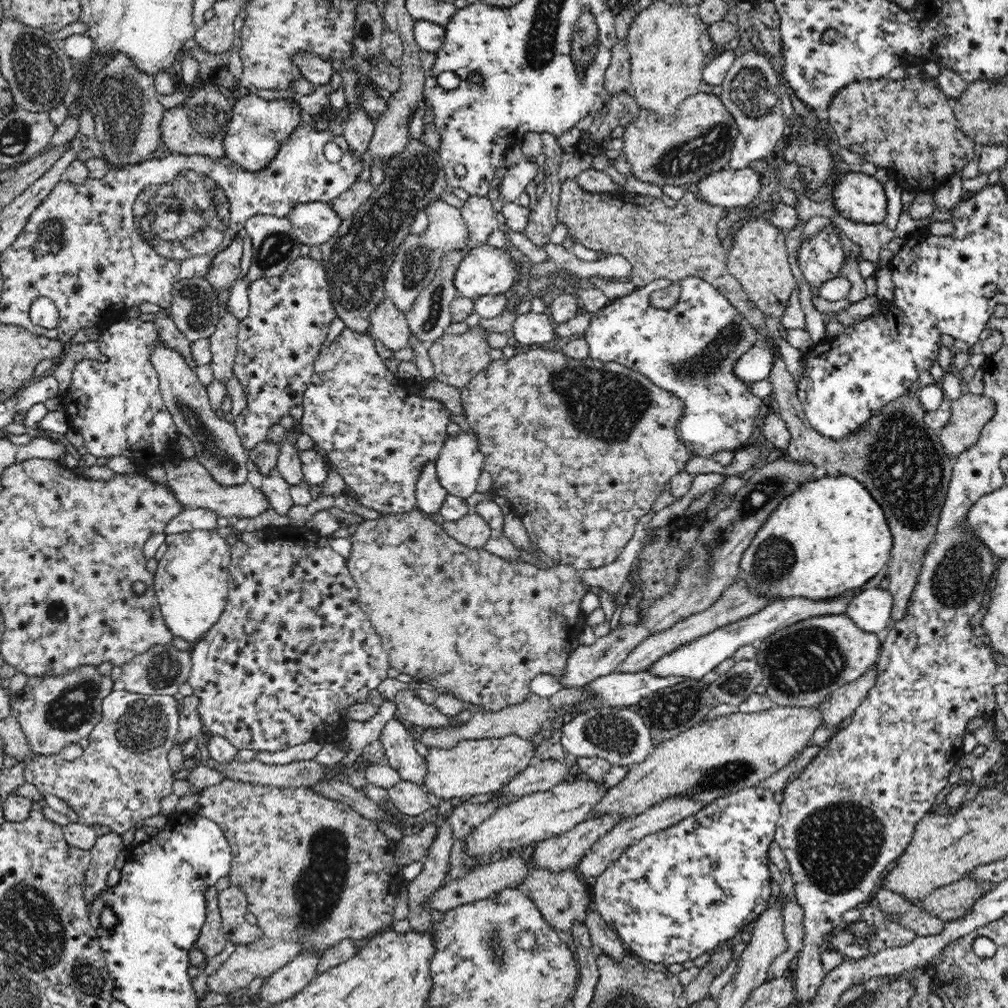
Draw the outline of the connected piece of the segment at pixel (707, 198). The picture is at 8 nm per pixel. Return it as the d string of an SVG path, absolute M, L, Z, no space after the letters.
M751 168L723 169L697 183L702 201L724 209L748 207L763 190L759 175Z

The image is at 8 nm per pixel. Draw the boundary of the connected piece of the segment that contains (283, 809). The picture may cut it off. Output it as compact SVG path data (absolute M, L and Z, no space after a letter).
M226 779L221 783L216 783L214 786L207 786L199 790L198 802L193 813L209 818L222 829L232 851L232 864L229 872L231 885L238 887L248 898L247 910L256 916L256 925L260 929L260 936L254 942L237 945L237 949L230 958L215 973L209 976L207 985L212 992L218 992L218 994L232 993L248 986L254 978L270 976L281 966L292 962L296 955L300 953L310 951L310 953L322 956L325 950L338 944L341 940L352 939L356 942L364 943L374 935L391 927L396 897L404 885L402 873L394 861L395 853L392 839L389 839L388 835L378 826L378 822L362 816L354 807L348 806L345 802L322 796L313 787L279 789L262 784L253 784L252 782Z

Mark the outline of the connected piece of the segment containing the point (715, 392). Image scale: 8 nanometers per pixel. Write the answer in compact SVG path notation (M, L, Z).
M688 276L681 282L681 298L669 310L654 308L648 302L655 290L666 288L672 282L667 279L652 281L639 287L634 293L612 300L598 312L590 312L590 324L582 334L589 346L589 357L602 362L617 362L648 377L656 386L680 398L684 404L676 434L682 443L692 451L693 456L713 458L714 453L743 449L752 436L754 427L768 411L768 398L753 393L753 383L736 376L733 366L740 357L758 342L755 326L709 282Z

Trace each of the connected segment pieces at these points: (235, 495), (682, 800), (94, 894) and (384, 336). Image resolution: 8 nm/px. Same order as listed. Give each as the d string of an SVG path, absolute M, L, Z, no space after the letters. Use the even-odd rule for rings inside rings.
M194 458L175 463L167 462L166 464L153 462L152 466L142 469L140 475L144 475L150 481L160 483L160 485L166 485L170 489L170 493L178 499L178 503L182 505L182 508L202 508L216 513L218 517L227 519L235 517L254 518L262 514L266 508L270 509L270 503L268 503L266 495L253 488L251 483L231 487L222 486L220 483L216 483L206 467Z
M688 797L667 798L651 806L642 814L636 815L633 819L621 819L612 827L612 830L606 832L602 838L598 839L598 842L595 842L587 850L574 868L575 872L582 880L600 876L628 847L635 845L641 838L682 822L685 818L696 814L702 807L702 803L698 803L696 799Z
M108 833L100 835L94 846L90 848L91 861L85 876L85 899L91 905L108 887L108 874L114 868L114 862L120 852L125 849L120 835Z
M385 296L385 299L370 313L369 319L372 332L370 335L376 336L384 346L395 351L409 346L408 338L411 330L405 312L402 312L390 298Z

